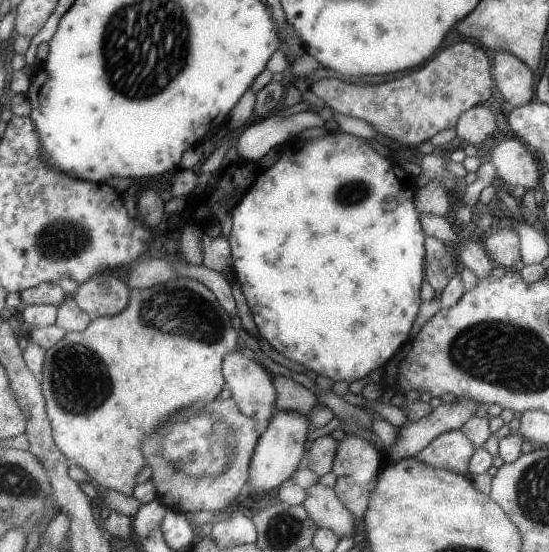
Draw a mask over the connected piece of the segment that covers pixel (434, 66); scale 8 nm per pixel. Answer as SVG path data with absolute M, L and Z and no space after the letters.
M458 43L442 49L440 55L412 75L390 83L370 87L338 78L320 78L309 86L309 90L333 111L368 121L378 134L390 137L400 145L417 148L439 131L455 129L461 116L471 107L490 99L492 87L492 65L486 51L472 43Z

